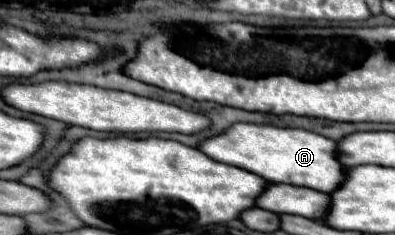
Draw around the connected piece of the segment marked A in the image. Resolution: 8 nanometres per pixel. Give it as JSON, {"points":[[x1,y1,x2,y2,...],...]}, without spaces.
{"points":[[233,123,225,133,215,137,207,137,197,147,213,161,221,161,227,165,241,167,249,173,259,175,261,179,269,177,285,177,285,179,269,179,269,183,289,183,295,181,321,181,321,183,297,183,297,187,309,187,321,193,333,191,343,179,343,165,333,157,335,143,327,137,305,129,283,129,275,125,255,125,255,123]]}

